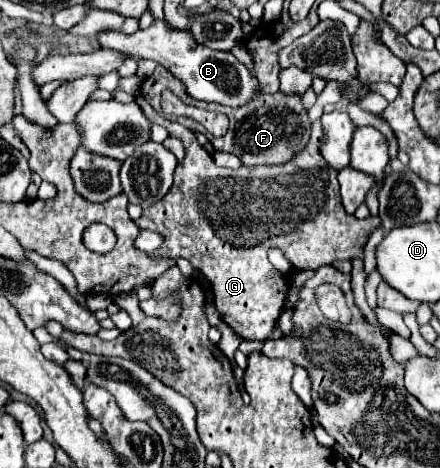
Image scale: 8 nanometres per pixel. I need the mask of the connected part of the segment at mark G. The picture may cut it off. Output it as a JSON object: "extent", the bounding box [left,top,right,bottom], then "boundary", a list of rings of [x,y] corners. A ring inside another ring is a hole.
{"extent":[136,96,380,340],"boundary":[[[138,96],[138,104],[142,106],[146,118],[154,124],[160,124],[168,130],[170,136],[176,136],[182,140],[186,148],[186,158],[178,164],[174,174],[174,184],[170,192],[150,208],[144,210],[142,218],[136,220],[140,228],[160,232],[164,236],[164,244],[160,250],[152,252],[152,256],[164,256],[164,258],[186,258],[192,262],[196,270],[200,270],[210,282],[214,292],[214,302],[224,318],[224,322],[234,328],[234,332],[244,340],[268,340],[274,322],[278,322],[280,314],[284,312],[288,286],[286,276],[270,266],[268,260],[268,248],[270,244],[278,244],[278,248],[286,254],[286,258],[292,262],[294,268],[320,268],[324,264],[332,264],[334,260],[350,260],[362,256],[362,246],[368,242],[370,234],[378,228],[380,218],[368,216],[364,220],[356,218],[354,214],[346,214],[340,202],[338,192],[338,172],[322,158],[320,144],[324,138],[322,122],[312,122],[312,136],[302,154],[292,158],[290,162],[282,166],[254,166],[246,168],[240,166],[238,170],[220,168],[214,164],[214,158],[198,144],[192,130],[178,122],[170,122],[162,118],[142,96]],[[232,242],[250,242],[250,248],[236,248]]]}

